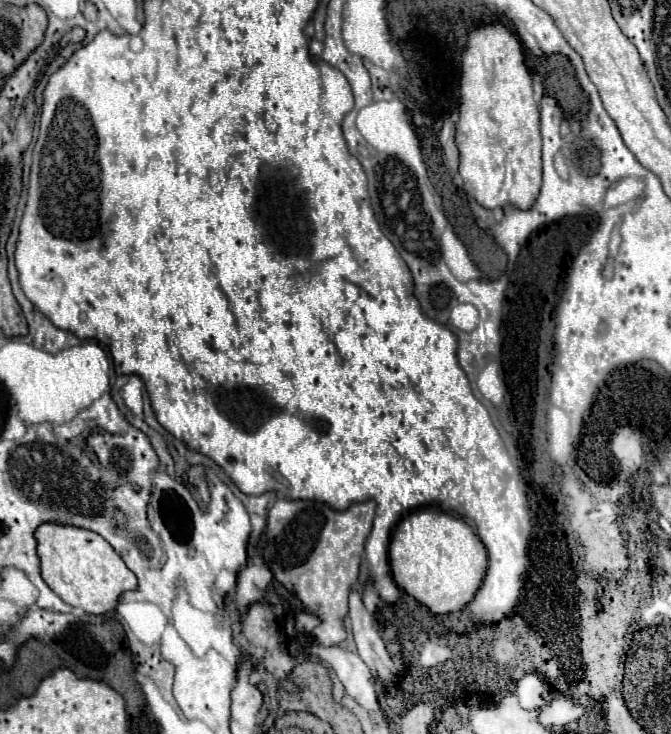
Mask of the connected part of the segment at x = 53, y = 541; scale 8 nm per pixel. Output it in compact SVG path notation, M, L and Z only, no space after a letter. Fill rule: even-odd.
M48 523L40 525L36 539L38 557L42 561L42 579L56 595L62 597L62 601L72 607L80 607L82 611L92 615L104 615L118 607L120 597L126 591L138 589L136 575L98 533Z

